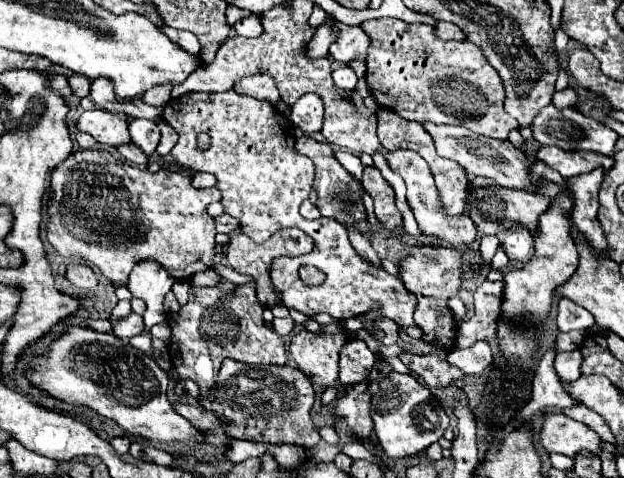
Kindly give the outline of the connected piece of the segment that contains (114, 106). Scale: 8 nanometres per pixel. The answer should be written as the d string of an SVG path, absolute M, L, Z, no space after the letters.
M92 79L90 97L100 109L106 109L106 111L118 113L118 115L126 115L124 113L124 103L120 103L116 99L116 93L112 91L112 83L108 79Z

